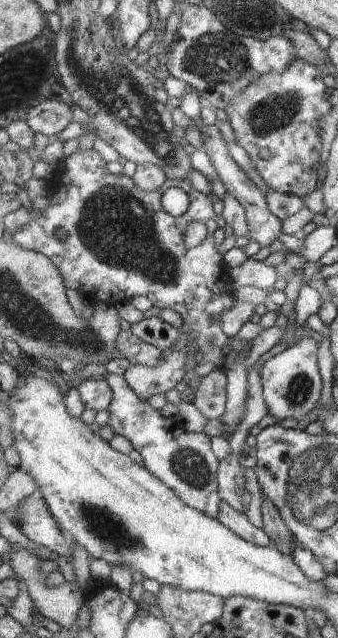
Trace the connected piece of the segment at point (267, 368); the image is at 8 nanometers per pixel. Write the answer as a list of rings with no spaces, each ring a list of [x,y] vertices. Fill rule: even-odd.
[[[300,338],[297,345],[268,359],[261,368],[260,378],[266,407],[268,413],[277,420],[286,417],[303,419],[318,405],[322,395],[322,375],[318,367],[319,344],[312,338]]]

